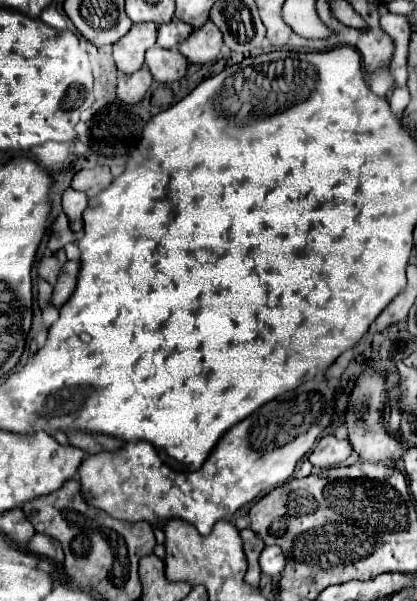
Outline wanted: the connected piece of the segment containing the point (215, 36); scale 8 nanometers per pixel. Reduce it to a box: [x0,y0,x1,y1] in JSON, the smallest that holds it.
[179,21,223,65]

